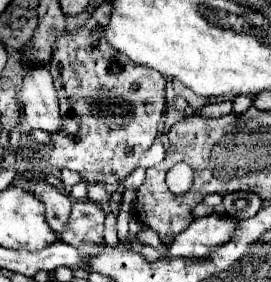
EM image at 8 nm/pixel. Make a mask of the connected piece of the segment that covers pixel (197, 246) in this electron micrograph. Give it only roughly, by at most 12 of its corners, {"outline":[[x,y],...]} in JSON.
{"outline":[[196,218],[166,258],[204,258],[226,244],[236,218]]}

